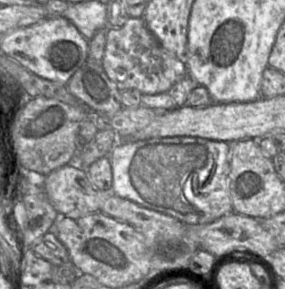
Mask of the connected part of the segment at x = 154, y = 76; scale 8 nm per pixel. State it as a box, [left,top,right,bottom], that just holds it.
[102,17,187,94]

